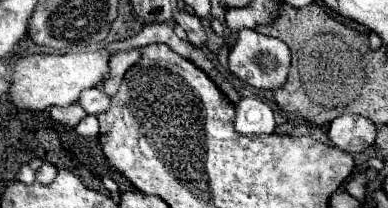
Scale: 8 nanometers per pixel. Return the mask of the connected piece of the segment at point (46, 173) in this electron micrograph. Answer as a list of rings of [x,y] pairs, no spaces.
[[[42,165],[38,171],[36,171],[36,181],[40,181],[40,183],[52,183],[54,181],[54,177],[56,177],[56,173],[58,173],[58,169],[54,167],[54,165]]]

